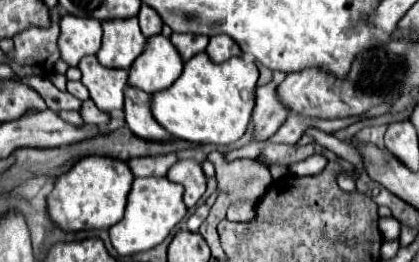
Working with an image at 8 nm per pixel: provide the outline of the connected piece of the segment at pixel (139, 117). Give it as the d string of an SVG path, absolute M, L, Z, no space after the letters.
M128 86L124 92L124 118L128 128L146 140L168 140L170 134L154 122L150 114L150 96L138 88Z

